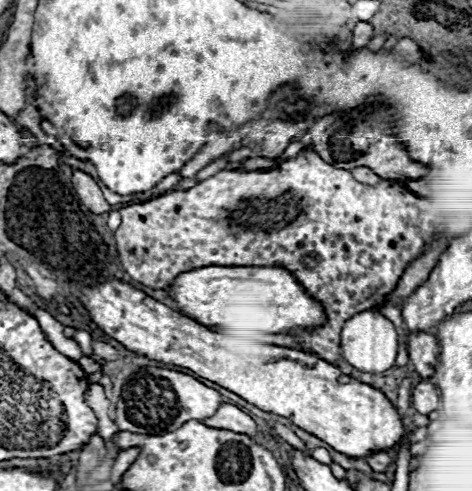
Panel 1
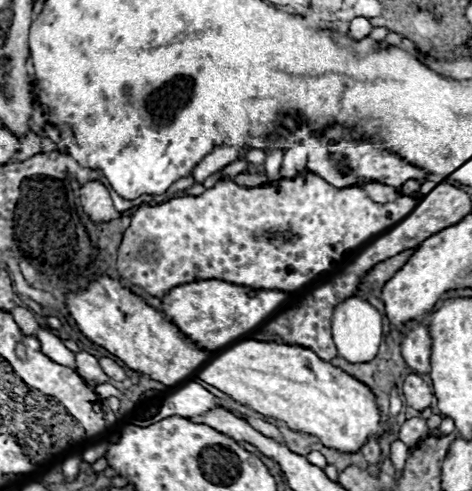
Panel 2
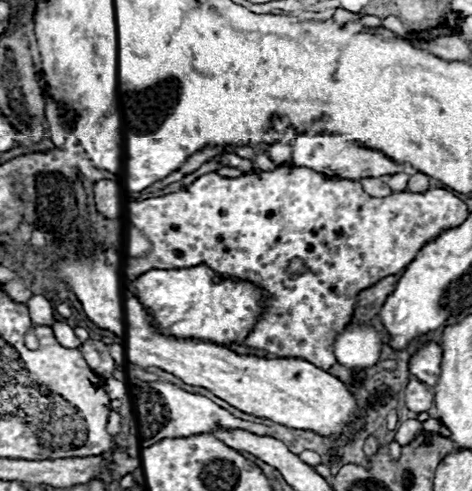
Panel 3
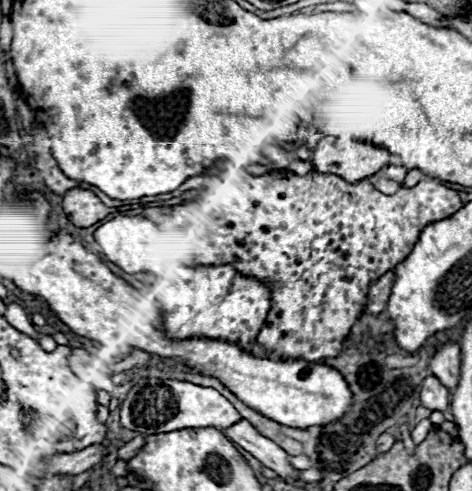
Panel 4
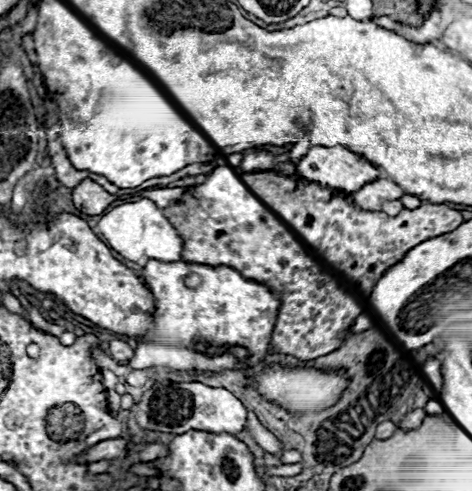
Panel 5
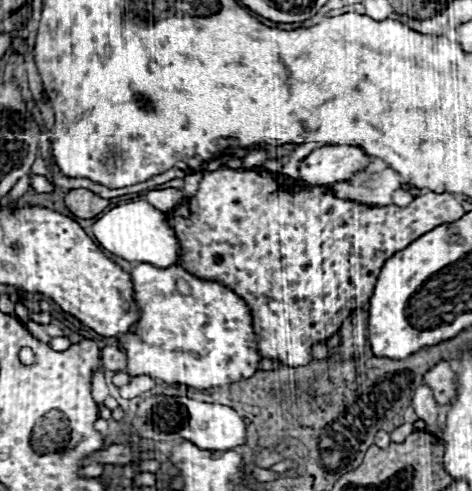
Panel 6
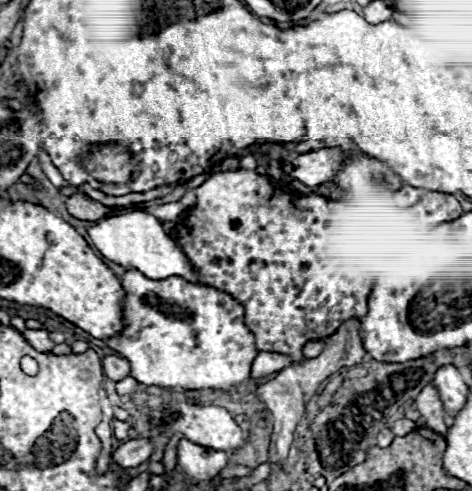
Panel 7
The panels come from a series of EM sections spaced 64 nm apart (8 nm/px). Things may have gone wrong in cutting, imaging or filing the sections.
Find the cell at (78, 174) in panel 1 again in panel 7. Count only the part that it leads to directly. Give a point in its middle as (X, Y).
(81, 206)

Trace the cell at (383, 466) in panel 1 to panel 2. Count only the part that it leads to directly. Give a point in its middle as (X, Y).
(374, 456)

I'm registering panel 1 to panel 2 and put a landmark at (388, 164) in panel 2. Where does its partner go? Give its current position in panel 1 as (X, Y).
(381, 157)

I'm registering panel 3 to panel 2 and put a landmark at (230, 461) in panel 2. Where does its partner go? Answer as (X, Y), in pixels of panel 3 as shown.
(232, 468)

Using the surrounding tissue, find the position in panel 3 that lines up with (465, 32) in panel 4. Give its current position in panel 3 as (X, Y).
(448, 47)

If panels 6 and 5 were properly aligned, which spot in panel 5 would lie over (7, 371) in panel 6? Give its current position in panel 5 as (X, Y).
(18, 369)

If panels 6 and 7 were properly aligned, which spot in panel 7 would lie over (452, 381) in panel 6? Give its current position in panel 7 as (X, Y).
(457, 380)

